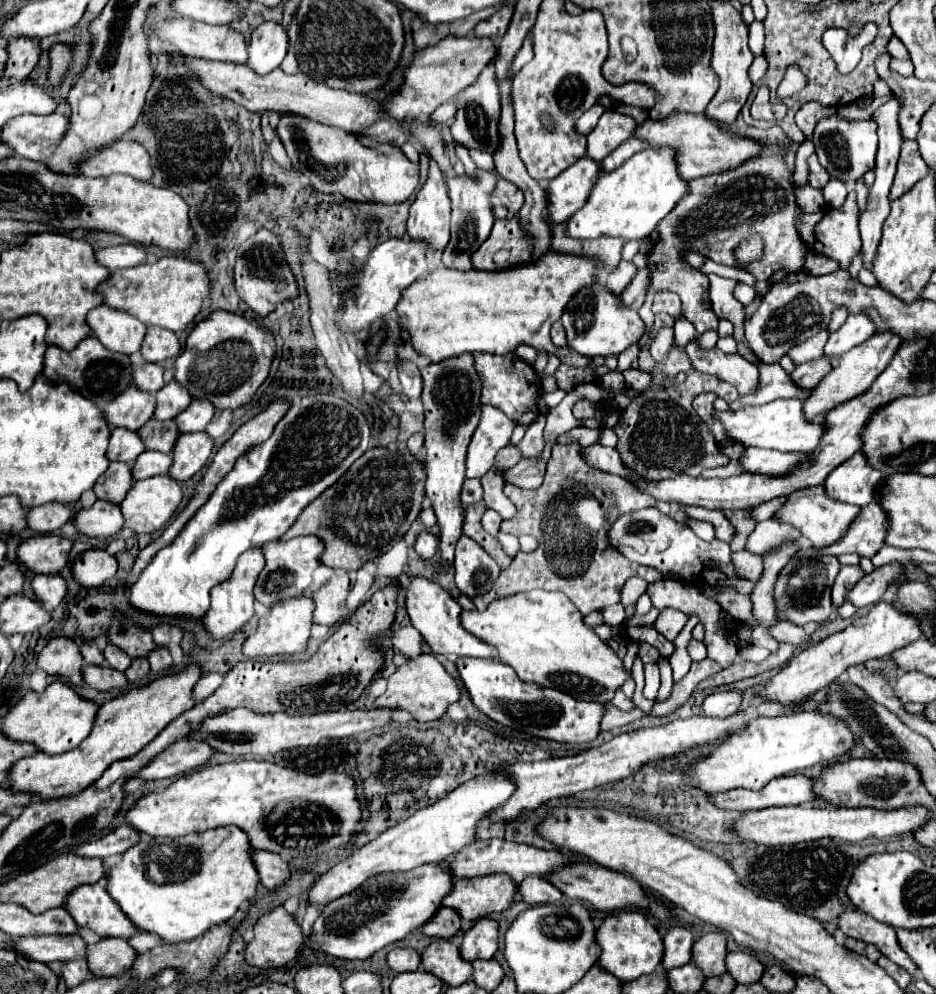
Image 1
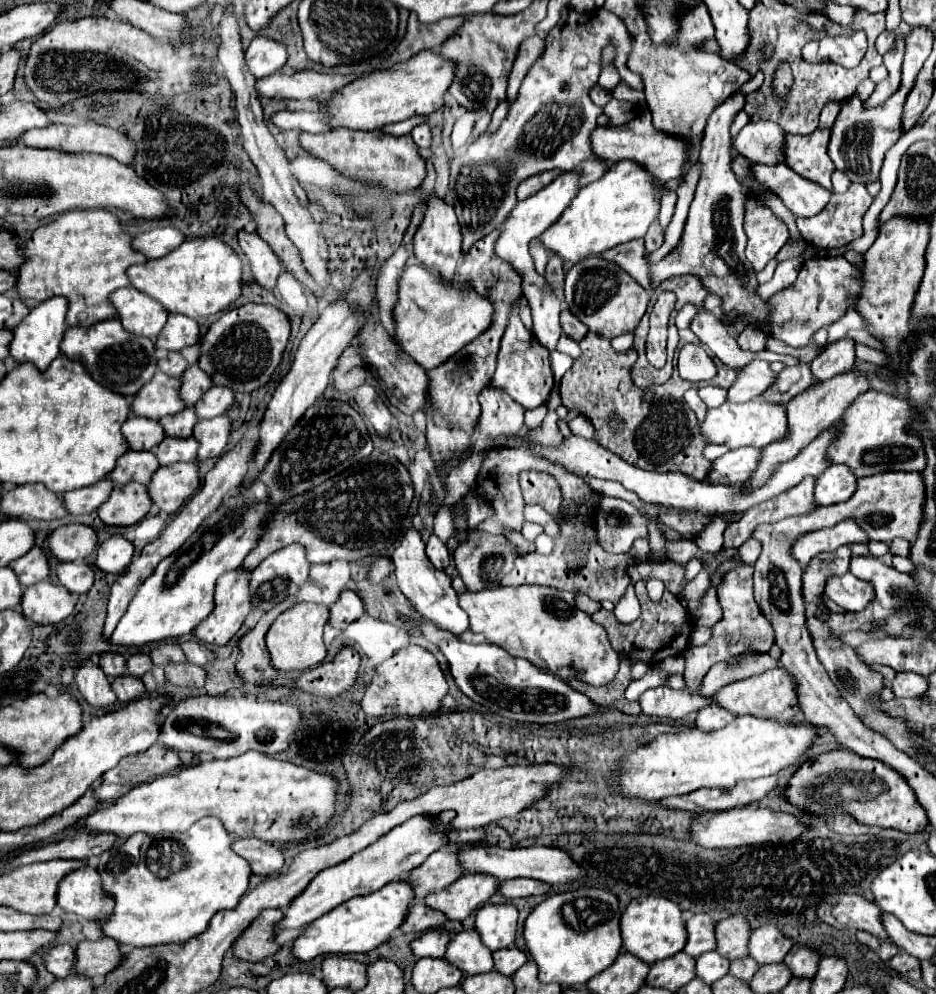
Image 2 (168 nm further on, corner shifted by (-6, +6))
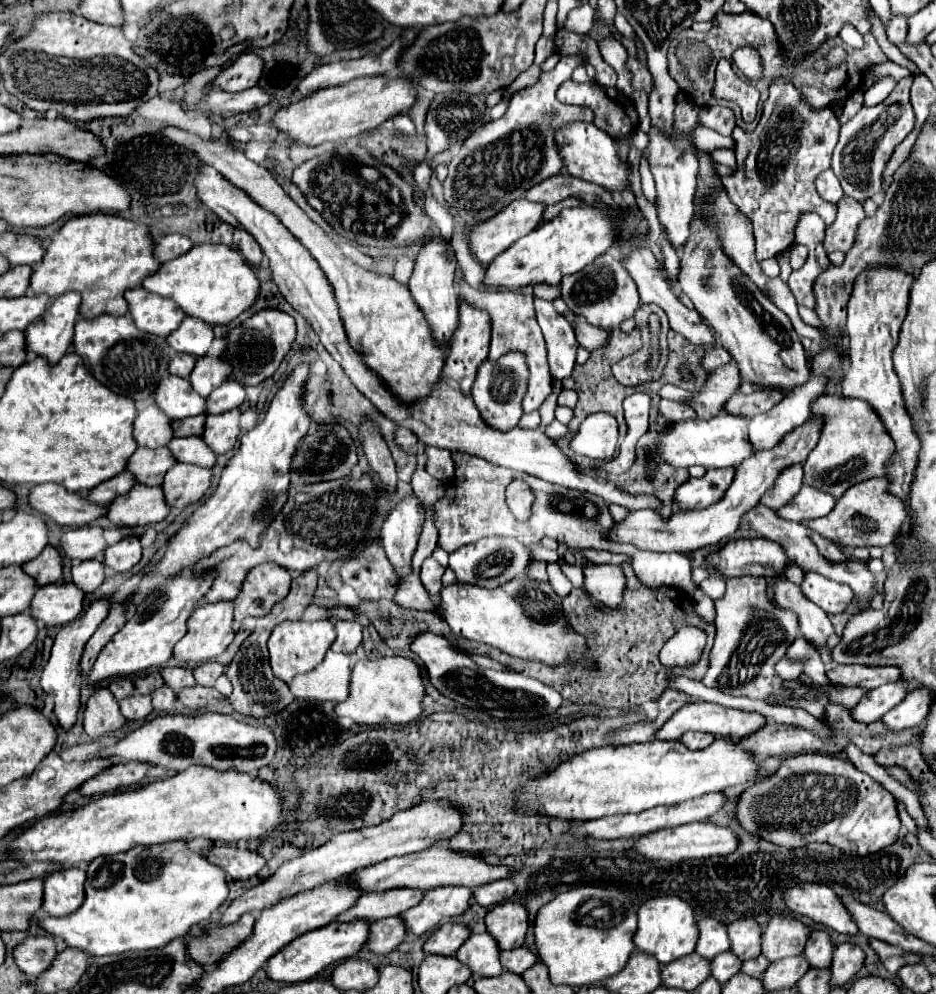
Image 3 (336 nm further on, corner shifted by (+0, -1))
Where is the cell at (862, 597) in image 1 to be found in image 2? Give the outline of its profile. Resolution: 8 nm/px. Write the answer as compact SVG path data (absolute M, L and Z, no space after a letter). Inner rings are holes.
M846 573L842 577L830 577L826 581L824 593L848 611L862 611L874 599L872 585L868 585L868 581L852 577L852 573Z

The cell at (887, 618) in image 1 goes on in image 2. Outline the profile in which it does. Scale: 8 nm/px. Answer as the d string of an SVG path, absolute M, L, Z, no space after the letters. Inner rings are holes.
M778 665L770 671L764 671L760 675L752 675L748 679L734 681L734 683L722 687L712 699L718 705L722 705L724 709L732 711L734 715L756 715L756 717L786 721L786 723L800 715L800 705L796 699L796 681L792 681L792 675L782 665Z

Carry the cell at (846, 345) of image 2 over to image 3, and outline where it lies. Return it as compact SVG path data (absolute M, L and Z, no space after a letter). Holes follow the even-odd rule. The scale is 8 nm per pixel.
M812 374L804 386L794 388L794 392L788 394L786 400L776 404L770 412L754 416L748 426L748 436L754 444L754 454L772 448L782 440L784 434L806 422L810 416L812 402L826 392L826 384L828 380L824 376Z

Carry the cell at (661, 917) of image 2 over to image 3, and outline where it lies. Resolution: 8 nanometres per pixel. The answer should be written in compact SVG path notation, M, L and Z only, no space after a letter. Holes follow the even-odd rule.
M658 896L644 902L638 908L638 932L634 944L638 950L652 954L660 964L668 964L676 958L692 954L698 942L698 922L688 902L678 896Z

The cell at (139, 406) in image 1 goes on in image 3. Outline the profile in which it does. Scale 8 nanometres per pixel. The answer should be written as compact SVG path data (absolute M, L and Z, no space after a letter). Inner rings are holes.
M172 374L160 382L156 390L156 404L174 420L206 414L206 398L192 390L188 378Z

